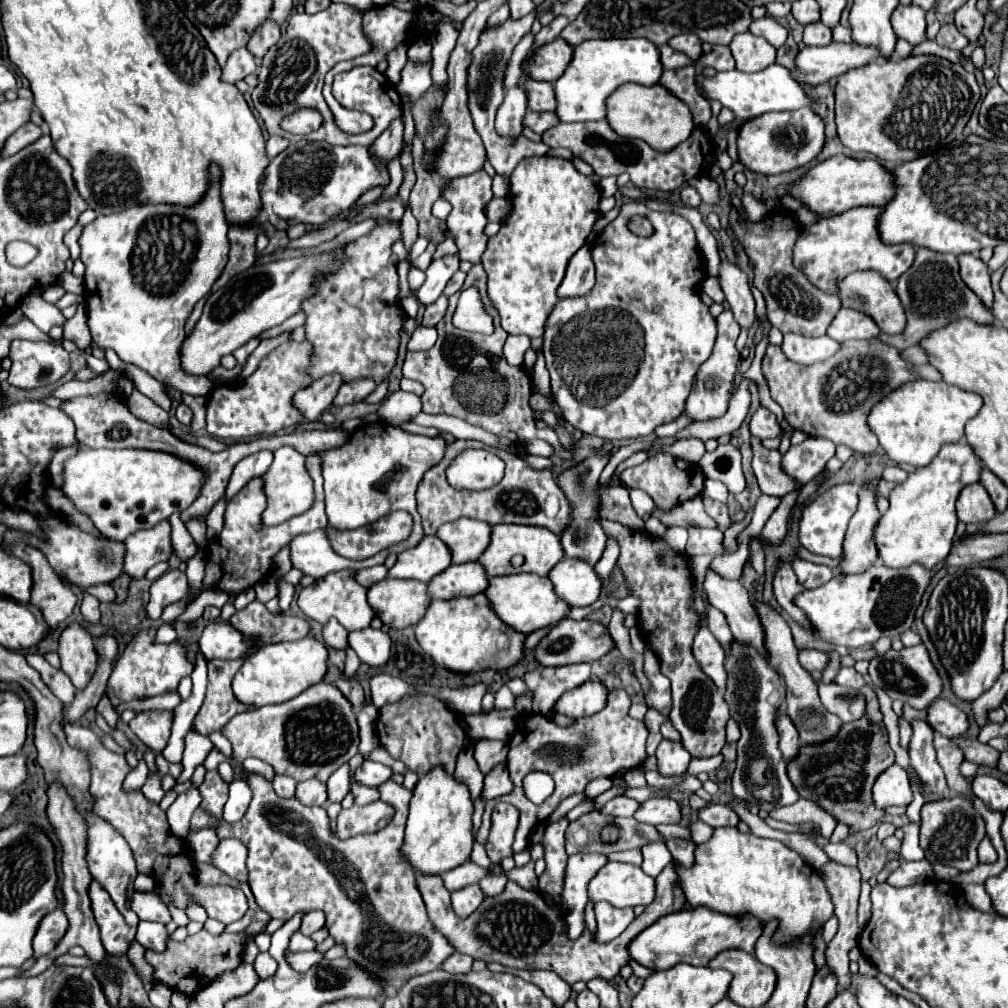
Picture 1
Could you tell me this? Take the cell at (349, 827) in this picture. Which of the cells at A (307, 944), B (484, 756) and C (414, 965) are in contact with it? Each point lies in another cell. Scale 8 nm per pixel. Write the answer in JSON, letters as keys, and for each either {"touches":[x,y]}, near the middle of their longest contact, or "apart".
{"A":"apart","B":"apart","C":{"touches":[368,832]}}

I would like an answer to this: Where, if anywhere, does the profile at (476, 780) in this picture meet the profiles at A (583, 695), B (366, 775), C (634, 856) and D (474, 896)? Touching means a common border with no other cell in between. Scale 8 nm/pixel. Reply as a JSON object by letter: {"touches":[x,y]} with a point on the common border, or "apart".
{"A":"apart","B":"apart","C":"apart","D":"apart"}

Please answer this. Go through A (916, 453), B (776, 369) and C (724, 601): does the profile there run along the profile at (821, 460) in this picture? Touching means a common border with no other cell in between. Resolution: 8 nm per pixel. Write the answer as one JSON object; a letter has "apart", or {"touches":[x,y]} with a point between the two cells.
{"A":"apart","B":{"touches":[823,438]},"C":"apart"}

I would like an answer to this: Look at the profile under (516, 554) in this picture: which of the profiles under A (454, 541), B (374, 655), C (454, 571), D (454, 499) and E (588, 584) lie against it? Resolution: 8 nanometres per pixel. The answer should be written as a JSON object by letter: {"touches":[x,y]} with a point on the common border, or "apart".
{"A":{"touches":[488,542]},"B":"apart","C":{"touches":[483,567]},"D":{"touches":[528,525]},"E":{"touches":[554,566]}}

